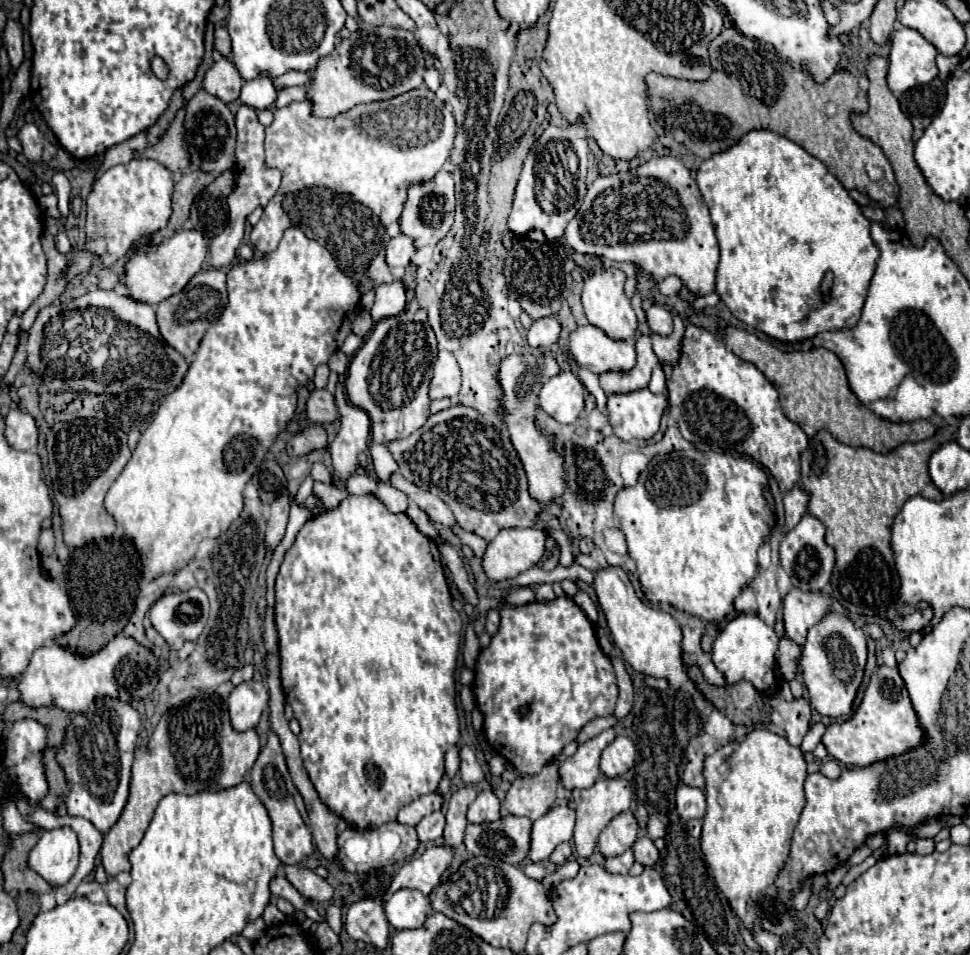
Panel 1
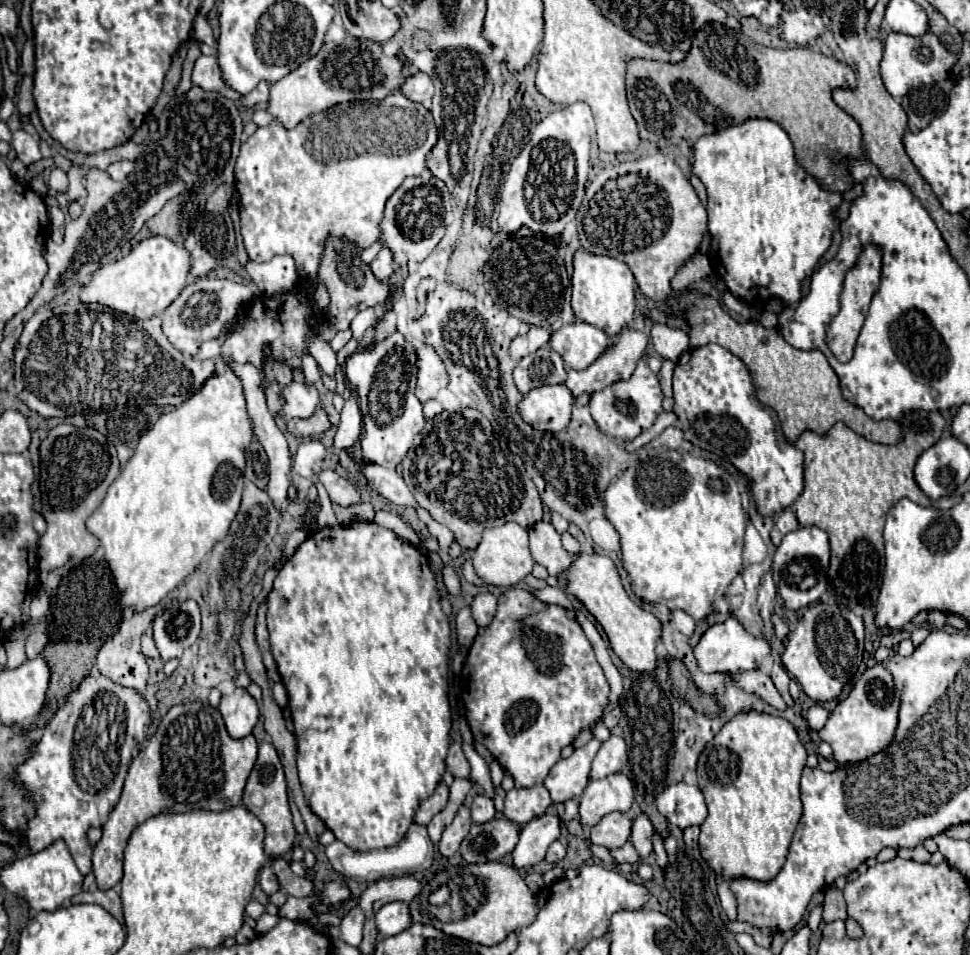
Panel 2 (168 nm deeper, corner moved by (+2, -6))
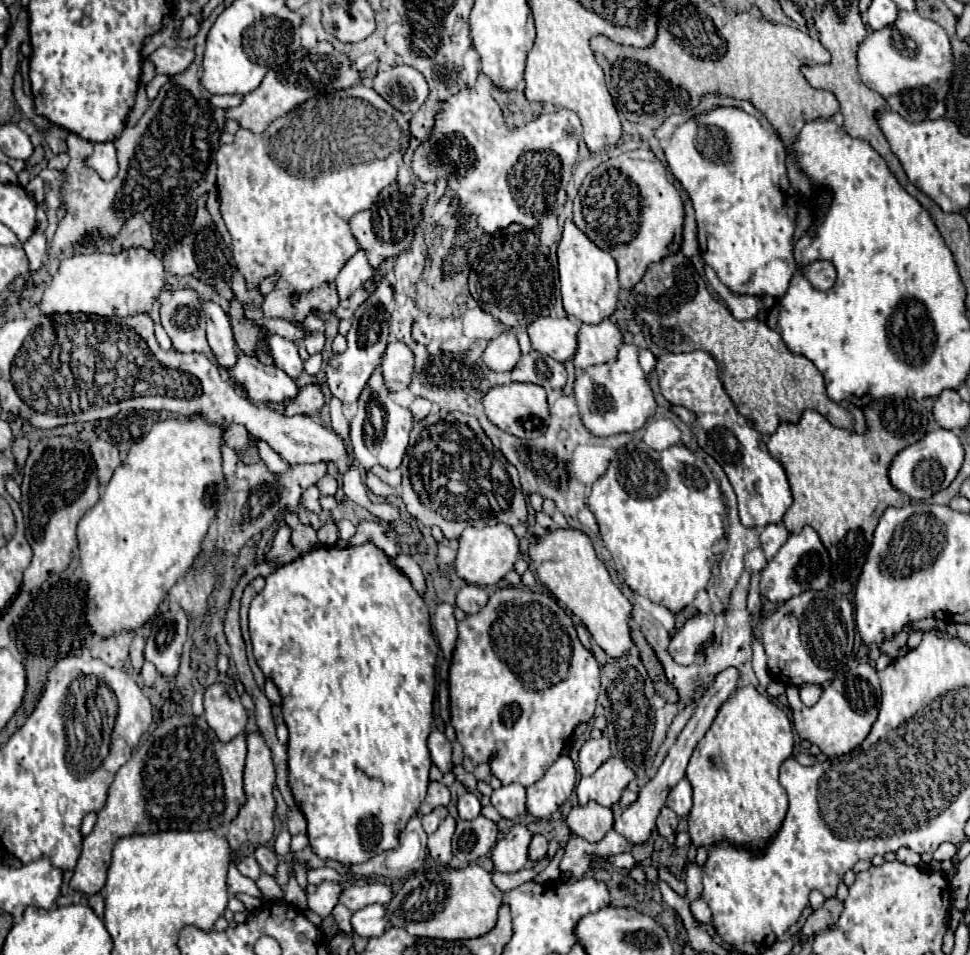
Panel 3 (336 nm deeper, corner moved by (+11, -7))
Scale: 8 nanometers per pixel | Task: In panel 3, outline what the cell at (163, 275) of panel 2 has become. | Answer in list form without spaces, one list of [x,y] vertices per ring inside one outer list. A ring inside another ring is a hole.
[[[129,248],[119,254],[75,254],[71,258],[65,258],[59,264],[59,270],[53,274],[53,280],[47,284],[41,300],[39,310],[45,316],[51,314],[95,314],[95,316],[133,316],[133,314],[147,314],[151,312],[151,306],[165,284],[165,268],[153,252],[145,252],[145,248]]]

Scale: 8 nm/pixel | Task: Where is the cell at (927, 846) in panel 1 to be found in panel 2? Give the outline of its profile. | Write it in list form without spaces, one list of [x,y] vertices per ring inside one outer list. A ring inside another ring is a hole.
[[[918,845],[914,849],[898,849],[898,857],[912,859],[912,861],[918,861],[918,863],[930,861],[930,853],[924,849],[924,845]]]

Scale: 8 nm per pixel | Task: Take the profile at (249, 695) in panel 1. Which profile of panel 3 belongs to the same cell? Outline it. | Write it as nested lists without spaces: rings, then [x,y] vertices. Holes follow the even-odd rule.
[[[215,682],[205,688],[203,696],[205,718],[221,742],[233,740],[237,734],[245,732],[247,712],[239,700],[235,686],[225,682]]]

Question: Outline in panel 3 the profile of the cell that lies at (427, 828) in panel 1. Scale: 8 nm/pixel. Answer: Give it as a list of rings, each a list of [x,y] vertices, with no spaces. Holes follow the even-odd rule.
[[[441,806],[441,808],[435,808],[433,812],[429,812],[429,814],[425,814],[425,816],[421,816],[421,820],[423,820],[423,828],[425,828],[425,832],[427,834],[433,834],[435,830],[437,830],[437,826],[445,820],[445,816],[448,815],[447,808],[445,806]]]

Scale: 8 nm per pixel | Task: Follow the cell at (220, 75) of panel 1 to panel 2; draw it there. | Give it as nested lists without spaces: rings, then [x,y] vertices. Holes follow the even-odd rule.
[[[200,55],[194,63],[194,73],[192,73],[192,83],[202,87],[204,91],[220,91],[226,87],[226,81],[222,77],[222,71],[218,67],[216,57],[206,57]]]

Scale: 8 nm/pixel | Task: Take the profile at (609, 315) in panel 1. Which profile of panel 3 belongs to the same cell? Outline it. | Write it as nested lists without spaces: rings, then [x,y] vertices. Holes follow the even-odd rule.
[[[573,220],[565,222],[563,238],[557,246],[557,262],[559,262],[559,282],[561,282],[561,296],[563,308],[569,316],[585,324],[599,324],[601,320],[609,318],[617,308],[617,266],[609,252],[597,248],[575,224]]]

